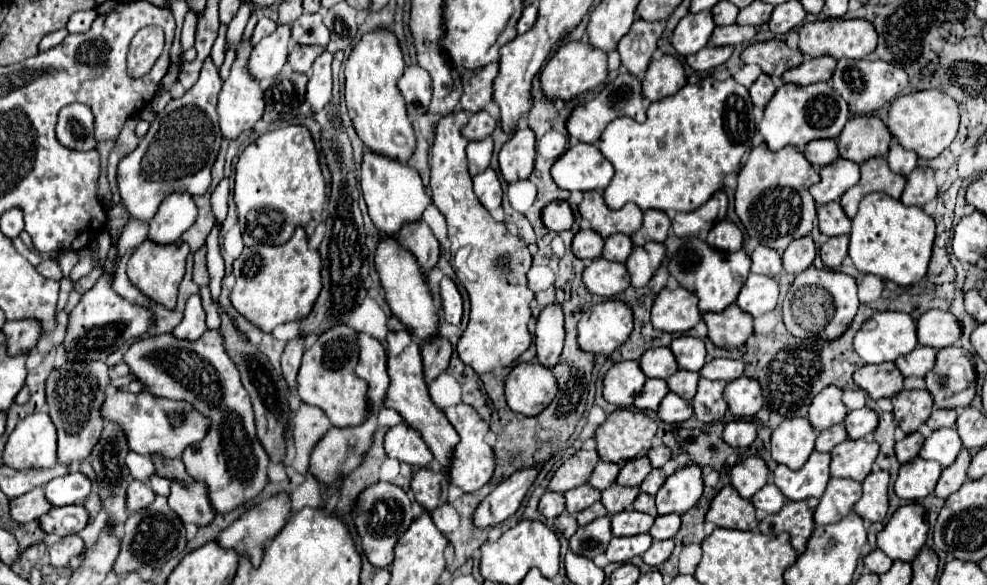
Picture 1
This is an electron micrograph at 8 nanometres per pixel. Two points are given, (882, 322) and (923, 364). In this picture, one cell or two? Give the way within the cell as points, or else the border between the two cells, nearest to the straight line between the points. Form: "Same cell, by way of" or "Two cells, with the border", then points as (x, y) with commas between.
Two cells, with the border (895, 362), (899, 357), (911, 353), (911, 351), (913, 351), (913, 349), (916, 349), (919, 345)

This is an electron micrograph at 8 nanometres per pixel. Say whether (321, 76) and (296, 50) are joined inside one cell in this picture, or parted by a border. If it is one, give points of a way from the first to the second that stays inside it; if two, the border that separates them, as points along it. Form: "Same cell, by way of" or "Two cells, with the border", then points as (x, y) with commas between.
Two cells, with the border (309, 75), (312, 72), (312, 67), (313, 63), (315, 63), (315, 59), (317, 59), (319, 55), (322, 55), (327, 50)

